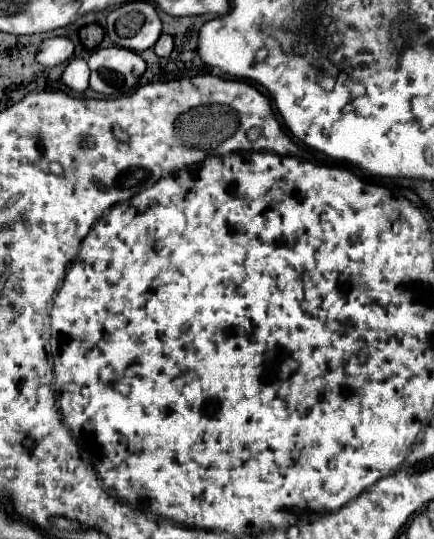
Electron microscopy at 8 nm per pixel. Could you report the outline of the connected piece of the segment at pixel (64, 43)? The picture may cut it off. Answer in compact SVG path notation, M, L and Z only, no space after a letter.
M52 37L40 43L36 61L44 67L54 67L68 61L74 53L74 43L68 37Z

